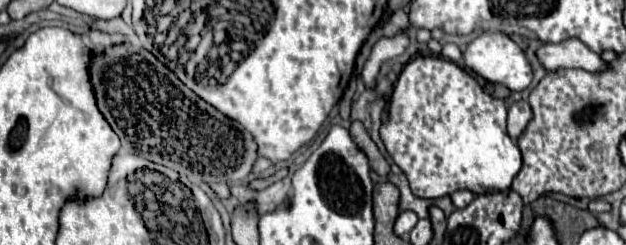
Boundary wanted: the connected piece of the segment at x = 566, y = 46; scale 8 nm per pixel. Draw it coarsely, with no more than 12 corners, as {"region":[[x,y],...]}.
{"region":[[582,41],[542,45],[538,59],[548,71],[560,67],[600,73],[608,63]]}

